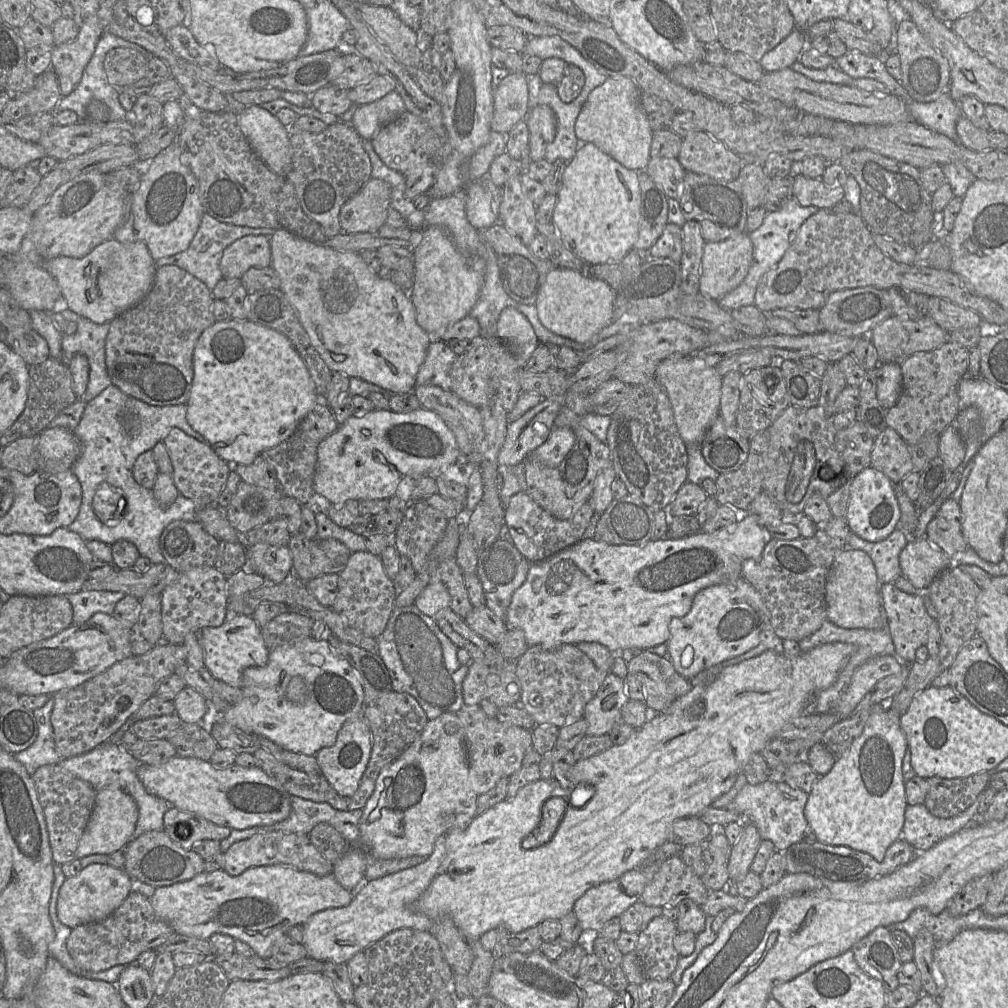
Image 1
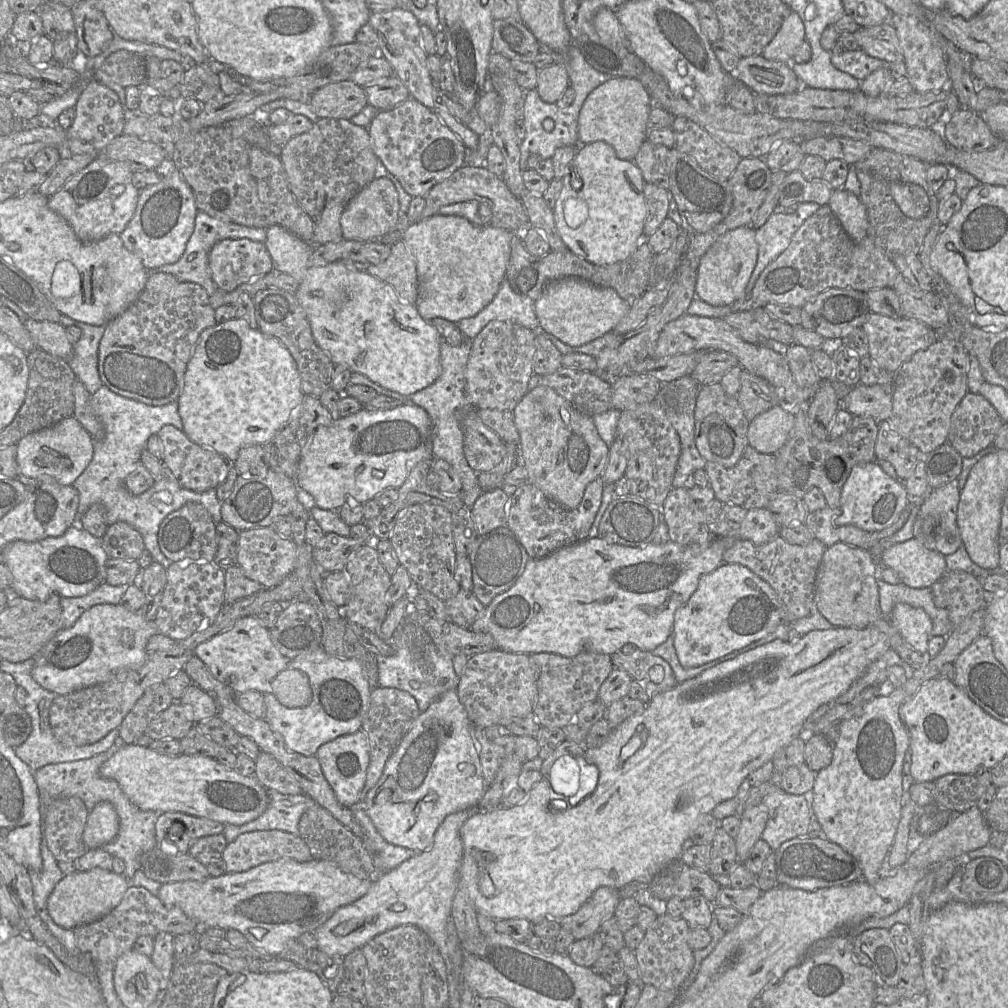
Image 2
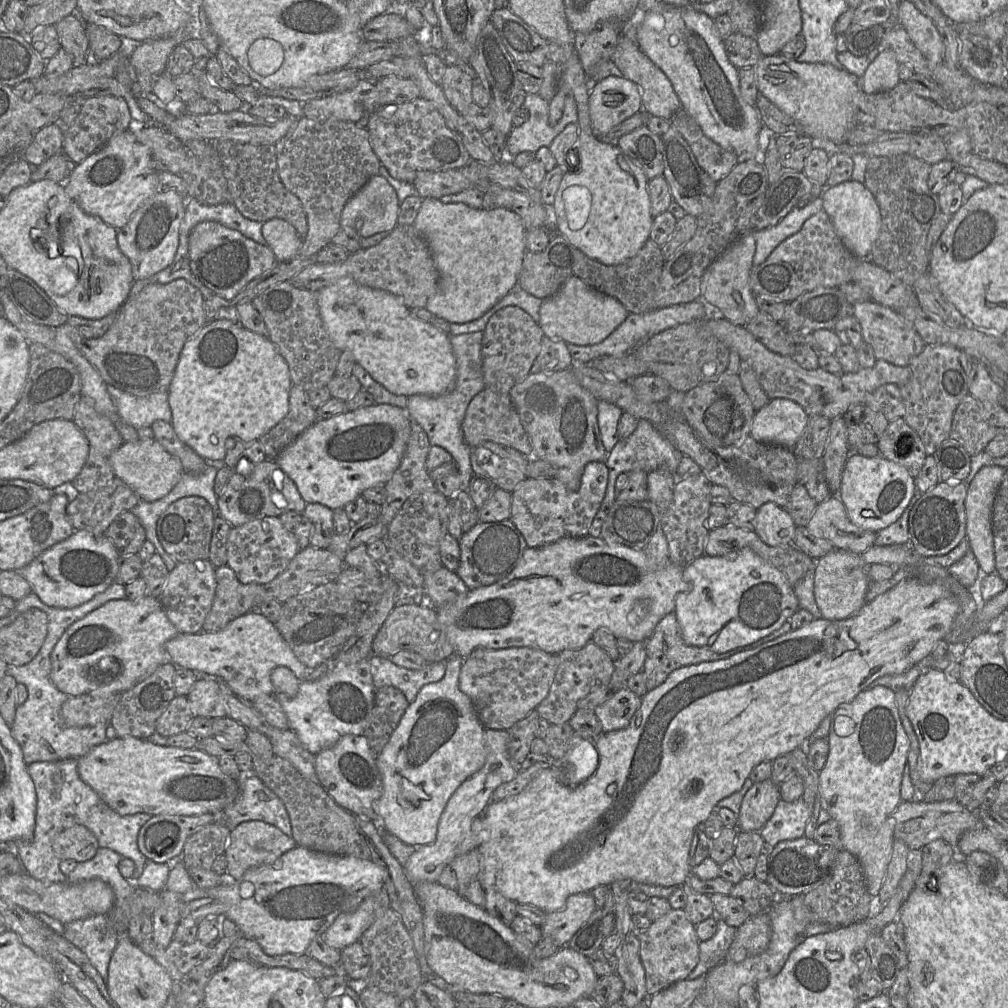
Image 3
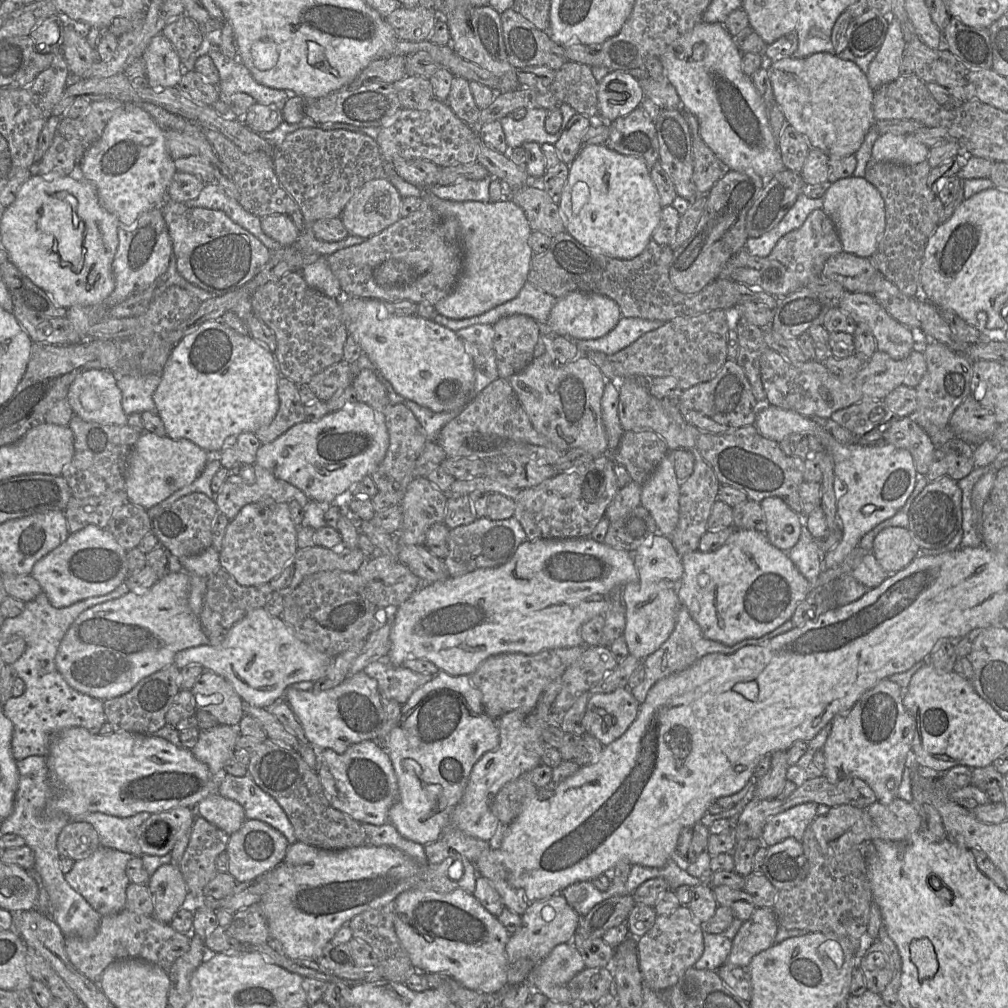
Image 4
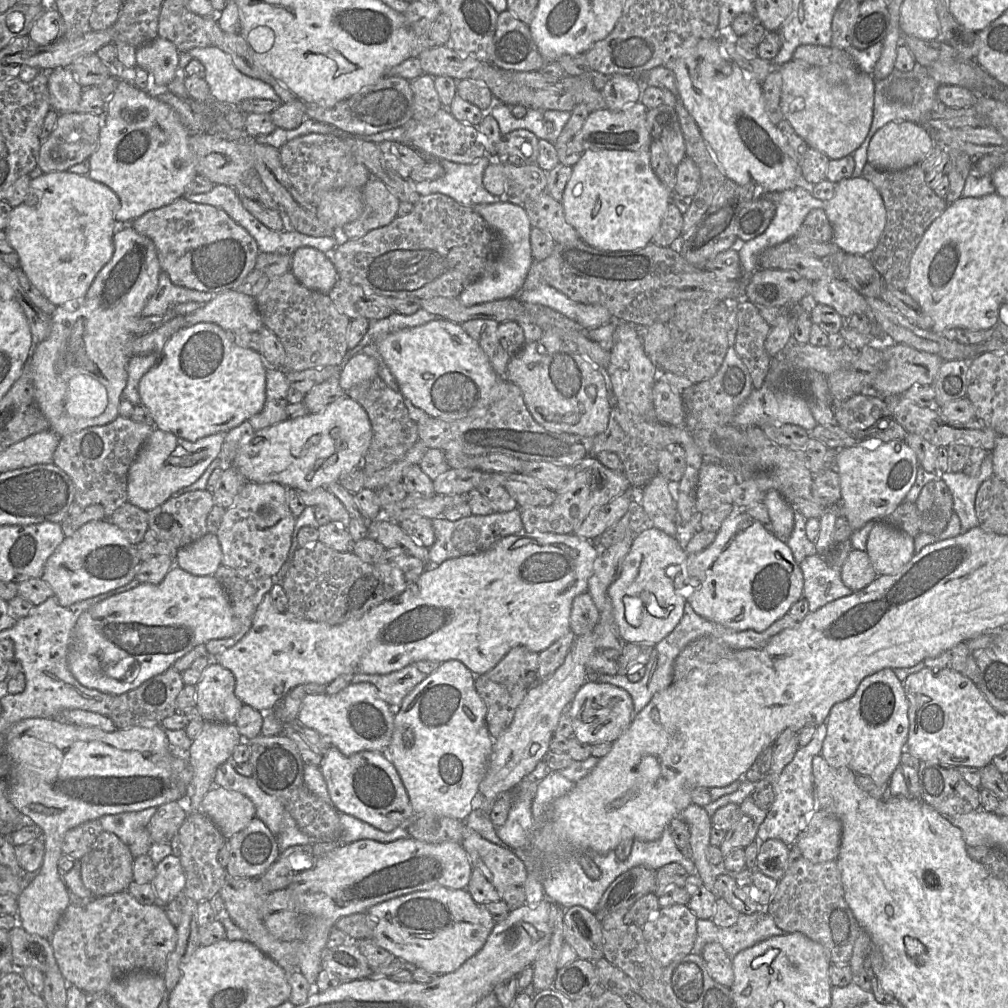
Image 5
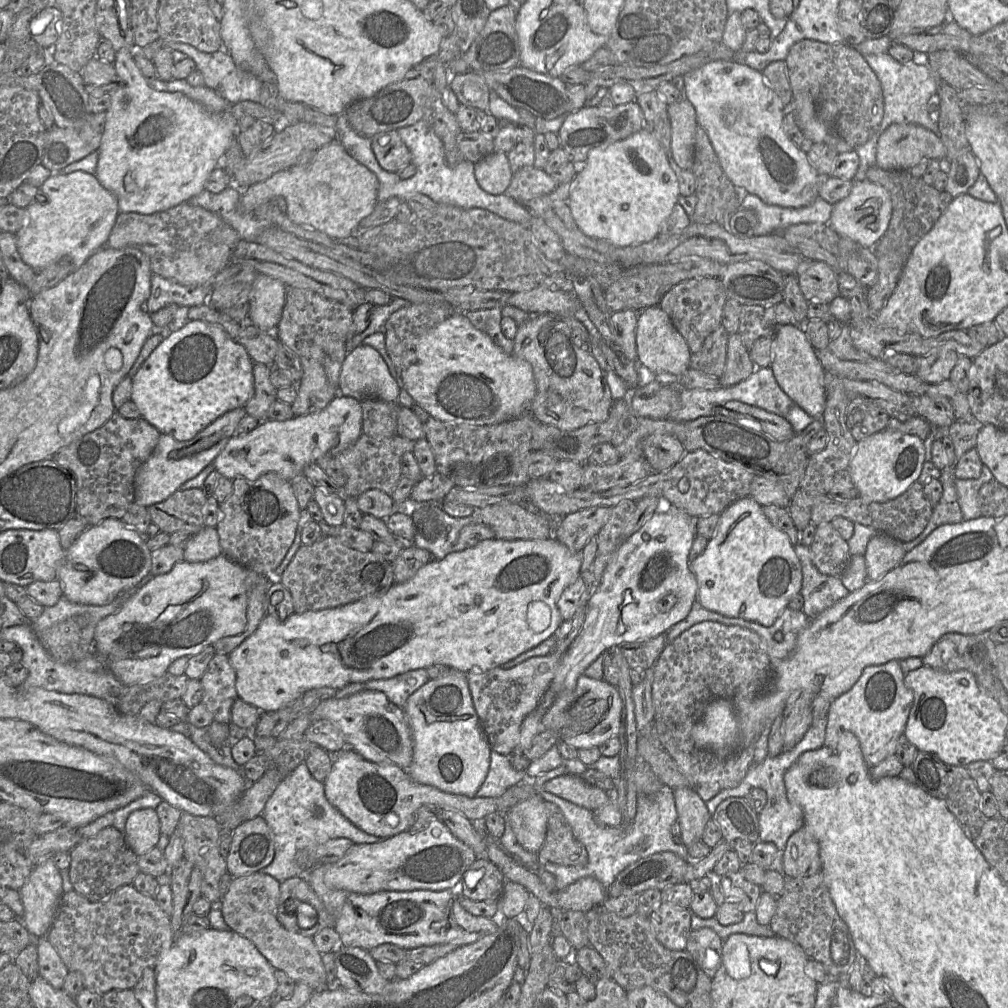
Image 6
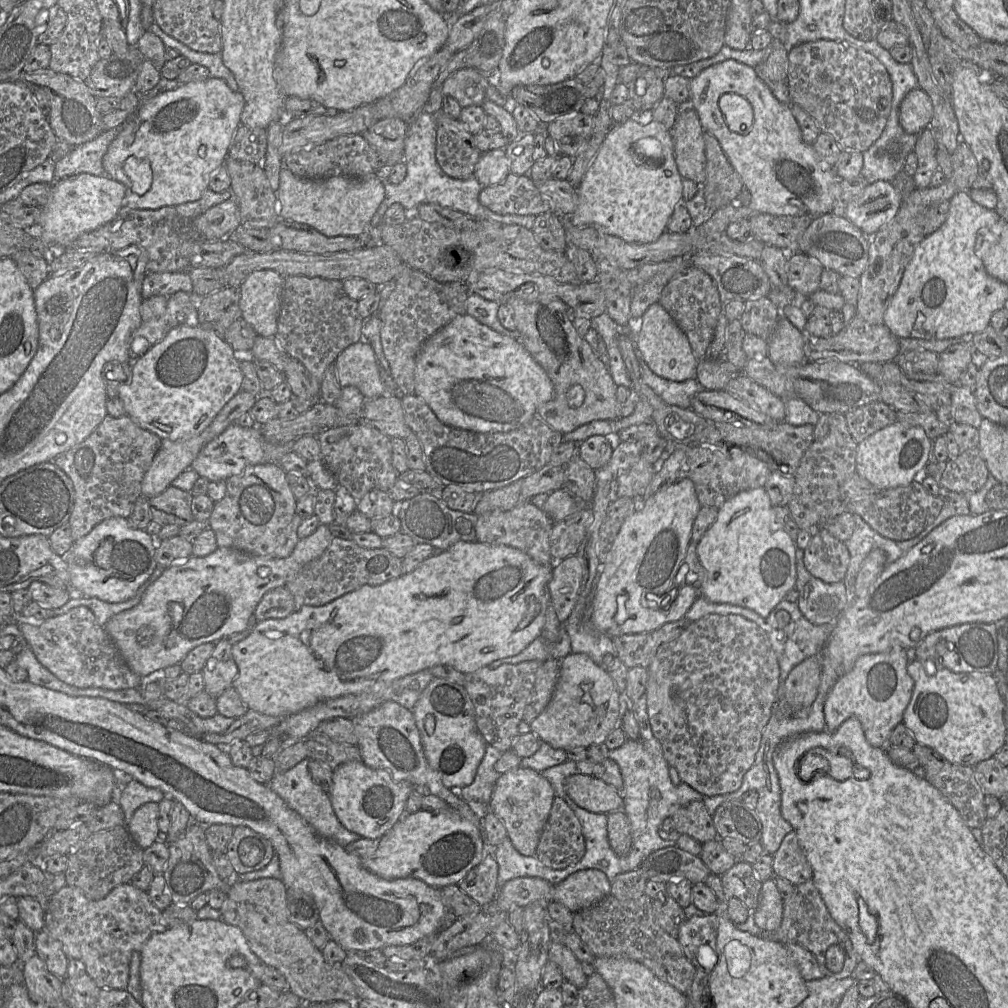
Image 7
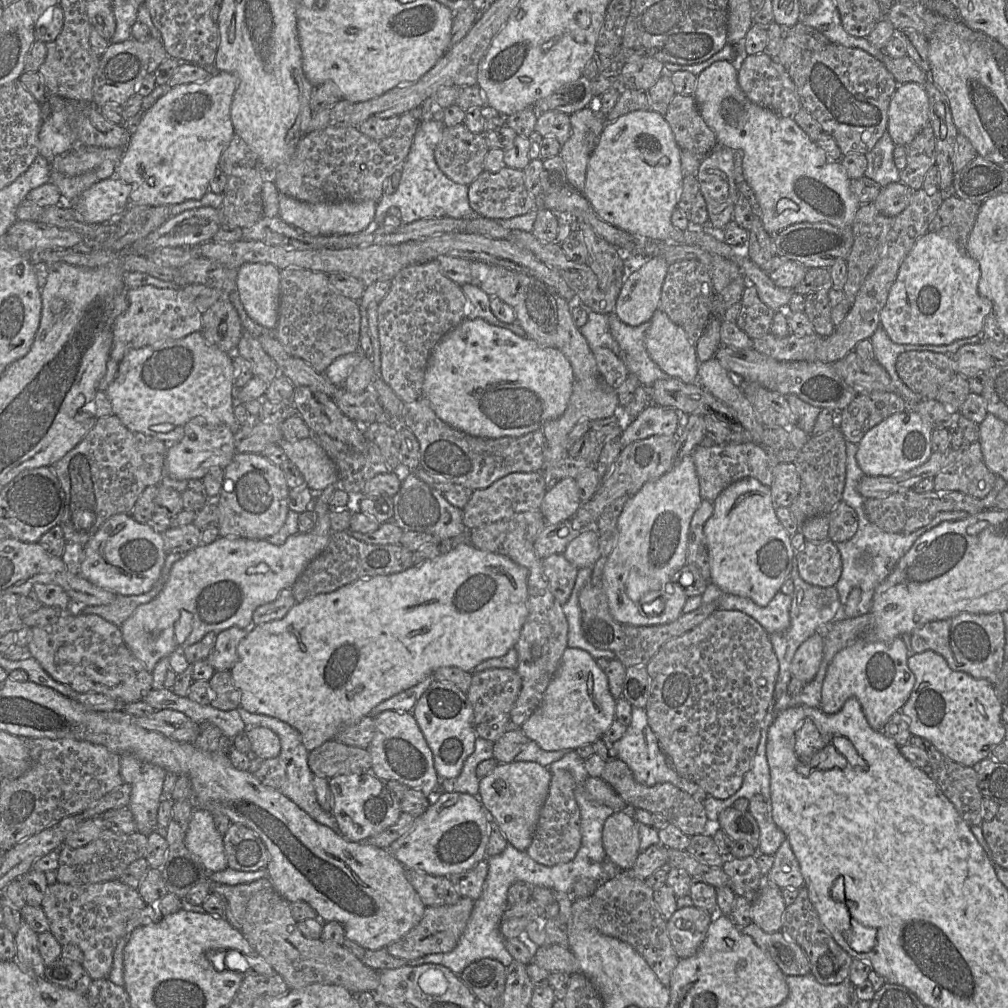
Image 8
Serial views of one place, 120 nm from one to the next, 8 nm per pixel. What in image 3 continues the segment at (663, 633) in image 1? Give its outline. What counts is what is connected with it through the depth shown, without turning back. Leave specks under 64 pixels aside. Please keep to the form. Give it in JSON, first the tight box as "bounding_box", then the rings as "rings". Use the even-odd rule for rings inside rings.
{"bounding_box":[436,502,797,659],"rings":[[[773,502],[757,509],[754,531],[768,546],[793,544],[797,526],[788,511]],[[587,535],[582,538],[562,538],[537,548],[527,547],[516,567],[504,579],[469,590],[463,599],[439,608],[436,613],[455,654],[463,659],[477,648],[529,647],[559,654],[592,642],[593,633],[600,627],[610,630],[617,639],[645,642],[652,636],[660,620],[675,611],[676,595],[685,591],[689,591],[689,583],[684,580],[683,567],[672,562],[658,566],[648,558],[644,549],[609,544],[600,537]],[[637,602],[646,606],[646,613],[639,622],[631,624],[628,614]]]}

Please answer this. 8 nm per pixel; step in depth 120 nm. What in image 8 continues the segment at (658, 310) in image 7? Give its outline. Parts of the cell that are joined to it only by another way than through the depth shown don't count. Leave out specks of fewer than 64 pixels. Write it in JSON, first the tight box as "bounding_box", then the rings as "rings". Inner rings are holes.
{"bounding_box":[645,309,698,384],"rings":[[[659,309],[651,318],[645,346],[650,358],[664,373],[685,384],[698,384],[696,347],[684,329]]]}

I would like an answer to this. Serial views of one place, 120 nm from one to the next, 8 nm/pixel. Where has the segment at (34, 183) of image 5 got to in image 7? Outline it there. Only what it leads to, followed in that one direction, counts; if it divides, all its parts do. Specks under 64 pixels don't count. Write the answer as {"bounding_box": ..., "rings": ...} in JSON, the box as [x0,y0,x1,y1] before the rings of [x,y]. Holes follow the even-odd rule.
{"bounding_box":[25,173,126,248],"rings":[[[81,173],[51,185],[48,202],[41,208],[39,222],[25,230],[49,248],[67,248],[80,235],[93,231],[115,218],[123,205],[126,186],[107,175]]]}

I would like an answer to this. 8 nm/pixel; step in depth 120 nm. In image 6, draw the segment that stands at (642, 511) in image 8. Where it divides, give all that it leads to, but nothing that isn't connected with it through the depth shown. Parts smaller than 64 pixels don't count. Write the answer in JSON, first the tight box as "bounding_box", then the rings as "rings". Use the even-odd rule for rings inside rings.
{"bounding_box":[549,505,698,695],"rings":[[[672,505],[666,512],[656,511],[638,531],[619,545],[600,583],[588,600],[586,617],[580,633],[561,658],[549,685],[553,692],[559,695],[563,691],[574,691],[578,678],[606,650],[620,646],[622,643],[646,640],[665,634],[672,626],[687,617],[696,601],[698,590],[697,580],[689,562],[689,551],[697,535],[696,520],[697,518]],[[669,594],[674,594],[677,601],[669,611],[662,611],[662,601]]]}

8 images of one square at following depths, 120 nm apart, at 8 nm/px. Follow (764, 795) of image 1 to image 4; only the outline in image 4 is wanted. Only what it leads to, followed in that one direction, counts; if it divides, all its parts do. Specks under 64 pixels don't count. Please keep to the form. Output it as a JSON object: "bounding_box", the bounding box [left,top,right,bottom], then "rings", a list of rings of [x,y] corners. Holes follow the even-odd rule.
{"bounding_box":[760,802,817,846],"rings":[[[806,802],[772,816],[763,828],[760,841],[763,839],[768,846],[775,845],[786,838],[794,838],[795,840],[801,842],[806,828],[817,816],[817,808],[817,803]]]}

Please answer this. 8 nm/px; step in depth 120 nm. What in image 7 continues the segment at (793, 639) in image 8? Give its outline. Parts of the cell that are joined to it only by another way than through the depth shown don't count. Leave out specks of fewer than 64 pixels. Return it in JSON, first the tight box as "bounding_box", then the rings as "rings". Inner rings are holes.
{"bounding_box":[796,547,850,625],"rings":[[[796,547],[798,607],[814,625],[833,624],[850,603],[843,583],[825,583],[812,576],[804,564],[804,550]]]}

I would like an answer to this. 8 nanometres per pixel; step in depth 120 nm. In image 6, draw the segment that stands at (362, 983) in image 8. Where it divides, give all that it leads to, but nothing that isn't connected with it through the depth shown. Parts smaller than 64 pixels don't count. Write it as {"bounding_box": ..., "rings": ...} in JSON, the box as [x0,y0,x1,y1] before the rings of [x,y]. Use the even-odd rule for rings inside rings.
{"bounding_box":[219,872,328,993],"rings":[[[262,872],[233,877],[228,891],[219,902],[224,921],[230,930],[250,940],[275,969],[282,970],[295,982],[305,983],[313,993],[327,990],[328,984],[321,960],[322,955],[316,949],[312,938],[287,930],[277,919],[280,884],[281,882],[276,878]]]}

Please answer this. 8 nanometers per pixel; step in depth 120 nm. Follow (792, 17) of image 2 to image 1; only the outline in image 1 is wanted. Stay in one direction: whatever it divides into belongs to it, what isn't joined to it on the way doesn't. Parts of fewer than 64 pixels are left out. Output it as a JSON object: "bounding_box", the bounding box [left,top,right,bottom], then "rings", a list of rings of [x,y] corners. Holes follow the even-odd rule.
{"bounding_box":[759,27,808,73],"rings":[[[795,27],[781,43],[767,52],[759,63],[765,73],[789,68],[799,60],[808,42],[806,34]]]}

